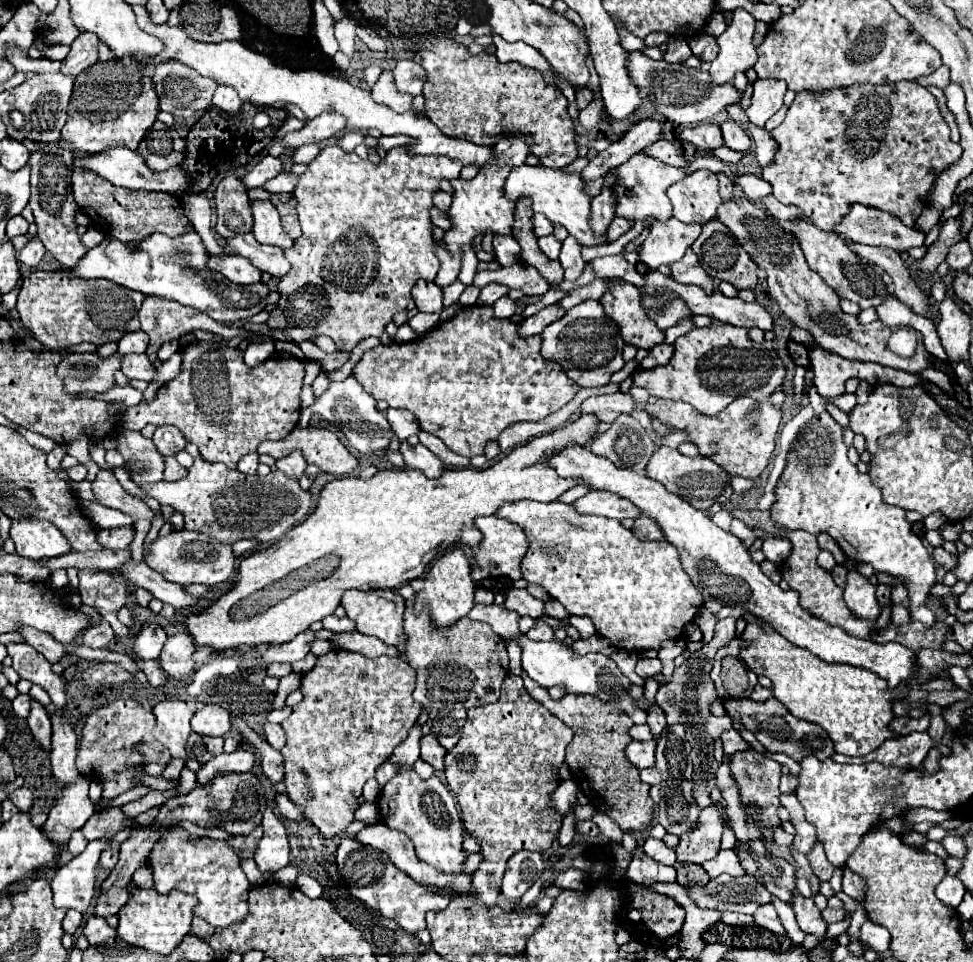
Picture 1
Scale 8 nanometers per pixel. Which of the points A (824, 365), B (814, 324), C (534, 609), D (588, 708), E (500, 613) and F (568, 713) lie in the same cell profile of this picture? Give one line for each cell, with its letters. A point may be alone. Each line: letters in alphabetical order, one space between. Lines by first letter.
A
B
C
D F
E

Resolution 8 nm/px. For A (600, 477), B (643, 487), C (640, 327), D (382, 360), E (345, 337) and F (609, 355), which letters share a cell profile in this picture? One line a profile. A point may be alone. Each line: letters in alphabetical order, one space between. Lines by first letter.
A B
C
D
E
F

